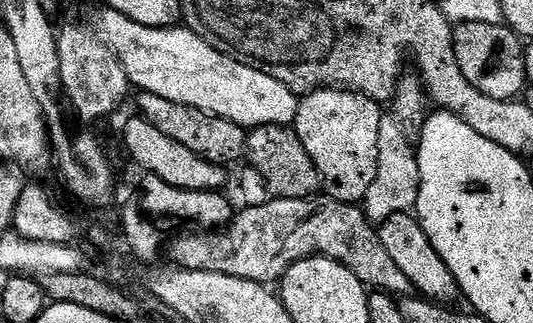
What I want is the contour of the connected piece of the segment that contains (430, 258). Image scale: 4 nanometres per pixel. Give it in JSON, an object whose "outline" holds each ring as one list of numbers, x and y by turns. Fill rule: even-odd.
{"outline":[[412,212,391,215,386,221,380,222,376,230,383,247,390,253,391,260,399,266,403,275,407,275,410,286,420,296,446,307,452,306,452,301,461,297,461,288,457,286,455,275,451,275,447,263,443,263,443,255,435,251,427,231,423,231,421,222]]}

